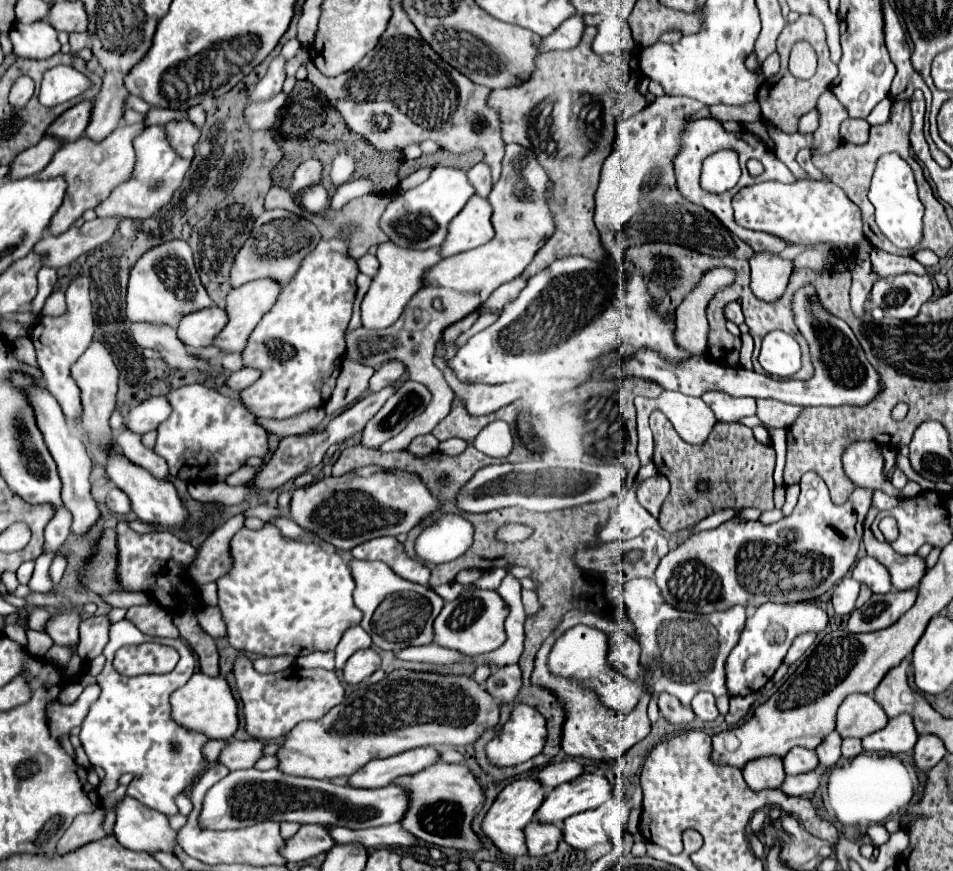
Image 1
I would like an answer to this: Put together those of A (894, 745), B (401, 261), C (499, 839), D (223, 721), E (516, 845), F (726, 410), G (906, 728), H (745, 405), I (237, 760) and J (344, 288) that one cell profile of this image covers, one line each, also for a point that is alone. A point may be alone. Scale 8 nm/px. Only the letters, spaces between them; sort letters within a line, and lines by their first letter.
A G
B
C E
D
F H
I
J

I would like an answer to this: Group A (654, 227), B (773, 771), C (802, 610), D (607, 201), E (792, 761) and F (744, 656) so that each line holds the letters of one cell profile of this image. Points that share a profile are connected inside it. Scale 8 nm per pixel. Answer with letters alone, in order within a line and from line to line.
A D
B
C F
E

